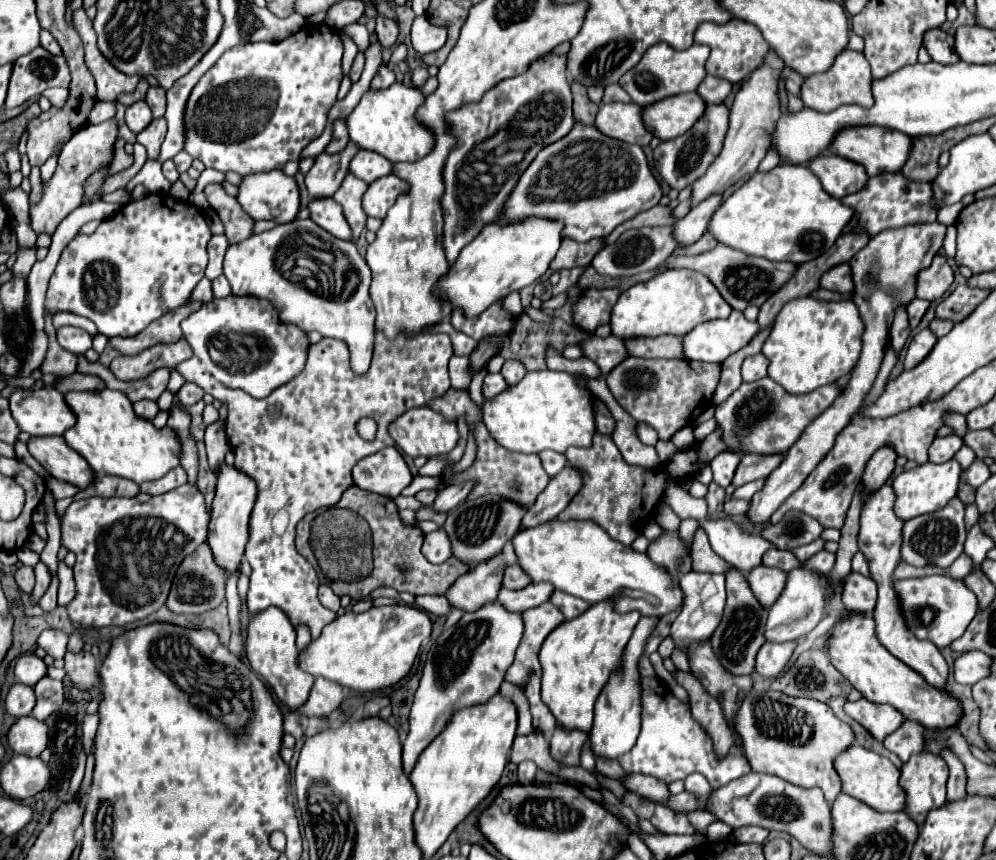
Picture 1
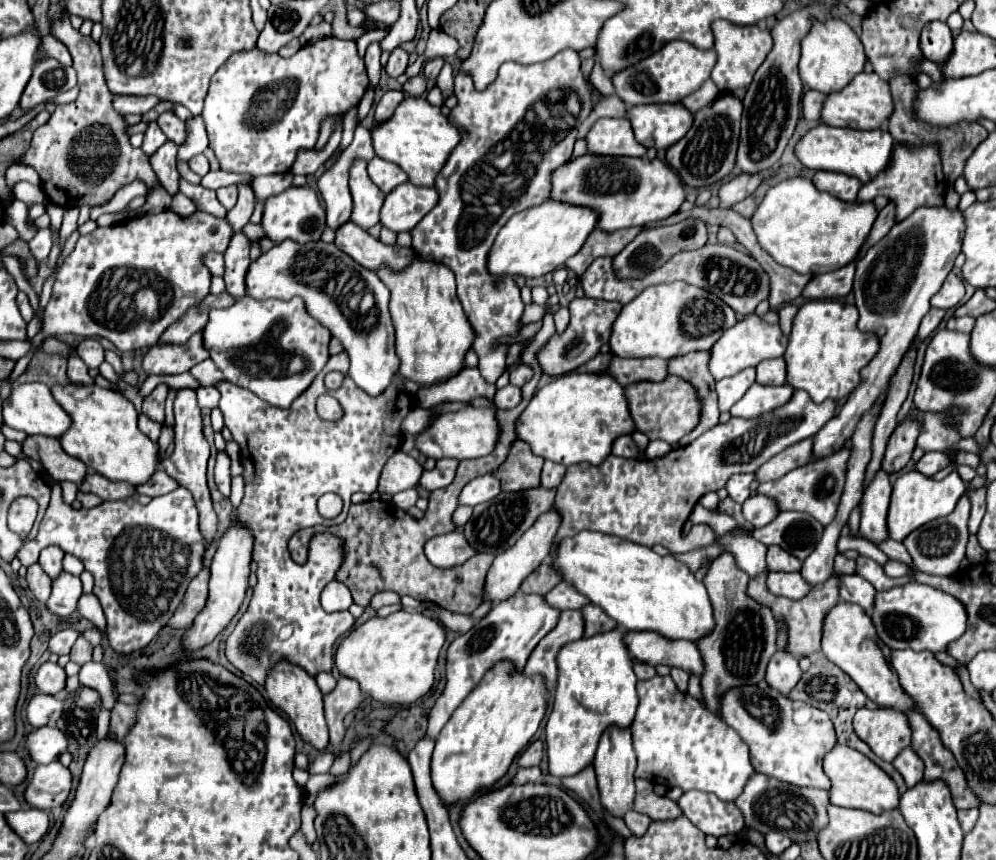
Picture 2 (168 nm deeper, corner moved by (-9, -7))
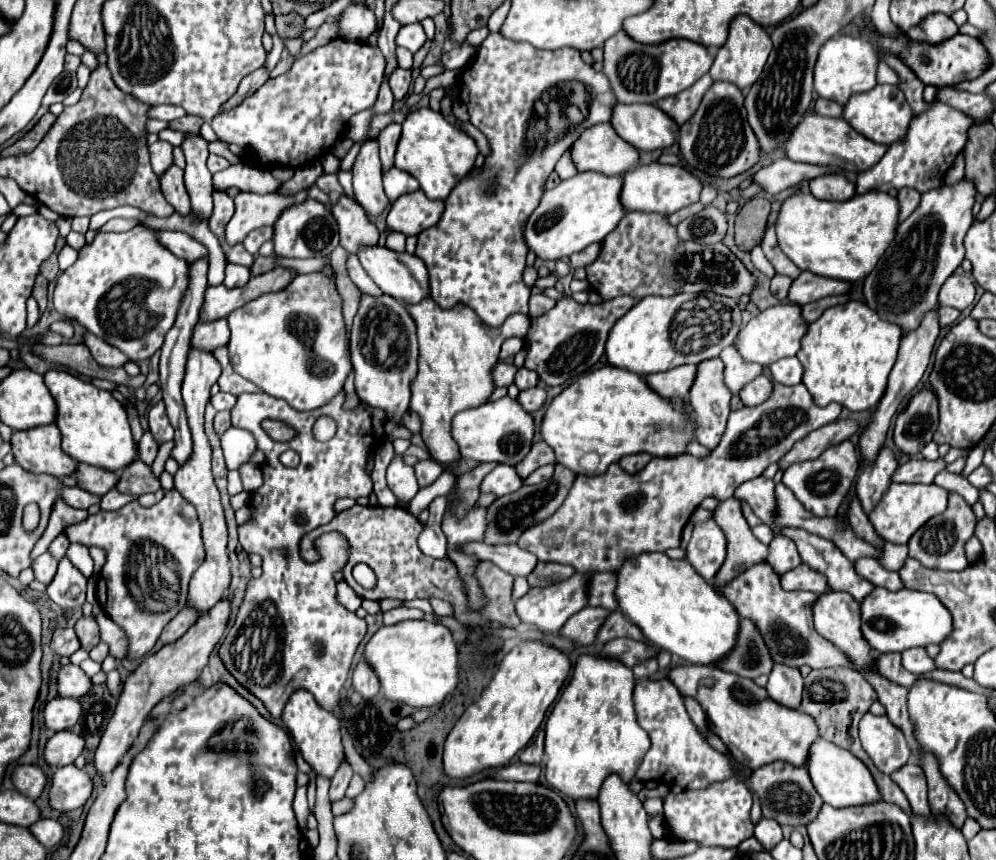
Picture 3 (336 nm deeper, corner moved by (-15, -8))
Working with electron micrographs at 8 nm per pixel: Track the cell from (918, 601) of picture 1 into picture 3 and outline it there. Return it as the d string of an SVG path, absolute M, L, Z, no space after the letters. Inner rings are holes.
M875 588L867 600L861 604L863 612L863 636L873 646L875 652L905 652L909 648L925 648L929 644L941 644L953 632L953 618L941 600L933 594L921 590L901 588L889 592L887 588Z

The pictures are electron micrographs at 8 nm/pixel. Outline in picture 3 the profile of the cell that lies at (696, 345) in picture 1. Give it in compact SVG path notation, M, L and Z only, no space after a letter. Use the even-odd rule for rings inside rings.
M781 302L777 306L771 306L763 312L759 312L753 320L749 320L749 324L741 328L741 332L735 340L735 348L745 362L757 362L761 366L769 366L769 364L777 362L779 358L795 356L801 348L801 338L803 338L805 330L807 330L807 324L801 318L801 306Z

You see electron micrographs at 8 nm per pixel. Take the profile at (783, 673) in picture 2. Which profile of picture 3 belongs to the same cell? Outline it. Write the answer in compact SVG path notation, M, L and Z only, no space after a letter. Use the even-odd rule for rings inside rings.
M775 664L765 688L769 696L773 696L773 700L777 700L779 704L787 708L799 708L801 692L803 692L803 676L799 668Z

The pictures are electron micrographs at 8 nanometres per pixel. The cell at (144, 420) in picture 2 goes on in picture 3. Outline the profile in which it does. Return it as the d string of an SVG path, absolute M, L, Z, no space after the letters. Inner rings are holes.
M145 430L145 432L143 432L143 438L139 440L139 458L141 458L145 464L153 464L155 456L157 456L157 448L159 448L159 444L157 444L157 440L153 438L151 430Z

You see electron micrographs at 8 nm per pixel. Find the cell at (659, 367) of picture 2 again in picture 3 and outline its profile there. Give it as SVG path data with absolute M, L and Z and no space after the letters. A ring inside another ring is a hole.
M677 366L659 374L647 374L647 384L659 396L685 396L695 380L695 366Z

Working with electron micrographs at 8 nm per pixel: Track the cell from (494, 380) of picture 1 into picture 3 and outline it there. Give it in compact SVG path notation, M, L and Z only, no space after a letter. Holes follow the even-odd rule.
M543 388L521 390L521 392L519 392L519 396L517 396L519 404L521 404L527 412L533 412L533 410L541 408L541 406L543 406L543 402L545 402L545 398L547 398L547 394L545 394L545 390L543 390Z

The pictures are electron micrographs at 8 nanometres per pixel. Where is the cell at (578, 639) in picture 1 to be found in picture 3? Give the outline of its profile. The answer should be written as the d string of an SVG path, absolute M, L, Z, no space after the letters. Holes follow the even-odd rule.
M581 654L575 662L569 684L565 686L559 702L553 706L545 728L545 778L547 782L567 794L569 798L597 798L597 792L609 774L621 774L625 780L633 780L635 764L639 764L643 752L649 748L649 736L639 726L633 704L635 676L617 658Z

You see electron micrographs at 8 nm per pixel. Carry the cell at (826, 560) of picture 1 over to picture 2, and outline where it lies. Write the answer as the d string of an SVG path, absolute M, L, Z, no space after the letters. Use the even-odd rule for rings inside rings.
M841 553L835 557L835 571L853 575L853 573L855 573L855 569L857 569L857 565L855 565L855 561L853 561L853 559L847 559L847 557L843 557Z

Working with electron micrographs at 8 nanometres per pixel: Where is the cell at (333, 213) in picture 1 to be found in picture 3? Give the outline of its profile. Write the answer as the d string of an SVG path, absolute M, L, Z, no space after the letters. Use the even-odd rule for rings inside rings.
M375 244L375 246L361 246L357 252L357 258L359 258L361 266L365 268L365 272L373 278L373 282L385 294L389 294L401 302L409 302L409 304L415 304L429 296L427 268L425 268L423 260L419 260L419 256L409 254L409 252L395 252L395 250L389 250L387 246Z

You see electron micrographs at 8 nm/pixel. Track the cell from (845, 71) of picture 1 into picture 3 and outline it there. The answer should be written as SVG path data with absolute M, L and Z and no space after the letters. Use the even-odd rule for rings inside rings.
M877 84L867 92L853 94L849 102L843 106L843 120L847 120L855 132L879 144L893 144L901 140L907 132L911 118L913 112L905 100L905 94L893 84Z

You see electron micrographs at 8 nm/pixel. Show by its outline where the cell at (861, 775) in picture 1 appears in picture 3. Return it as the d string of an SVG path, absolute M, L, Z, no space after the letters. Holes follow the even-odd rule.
M819 740L819 742L811 744L805 766L809 770L809 776L811 776L817 792L823 796L823 802L831 804L833 808L863 806L863 804L875 804L875 802L883 800L869 768L849 750L843 750L827 740Z

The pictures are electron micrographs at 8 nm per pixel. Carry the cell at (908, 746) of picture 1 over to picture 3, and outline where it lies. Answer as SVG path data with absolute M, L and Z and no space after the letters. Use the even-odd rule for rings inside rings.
M909 762L897 772L891 774L891 778L901 786L905 796L911 802L913 814L929 814L929 804L927 804L927 780L923 774L923 768L917 762Z

